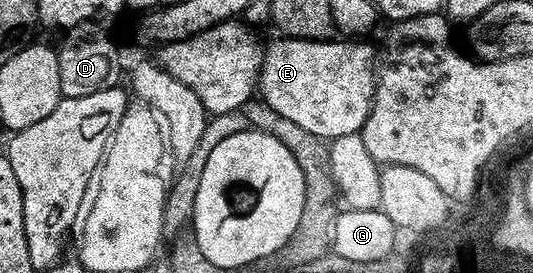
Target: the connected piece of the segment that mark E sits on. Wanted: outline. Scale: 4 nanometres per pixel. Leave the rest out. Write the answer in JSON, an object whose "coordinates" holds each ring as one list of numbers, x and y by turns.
{"coordinates":[[282,36,281,41,268,42,261,64,259,97,267,107,291,119,298,126,322,139,360,134,371,109,373,92,377,86,378,58,365,39,334,39,331,41,304,41,298,37]]}

